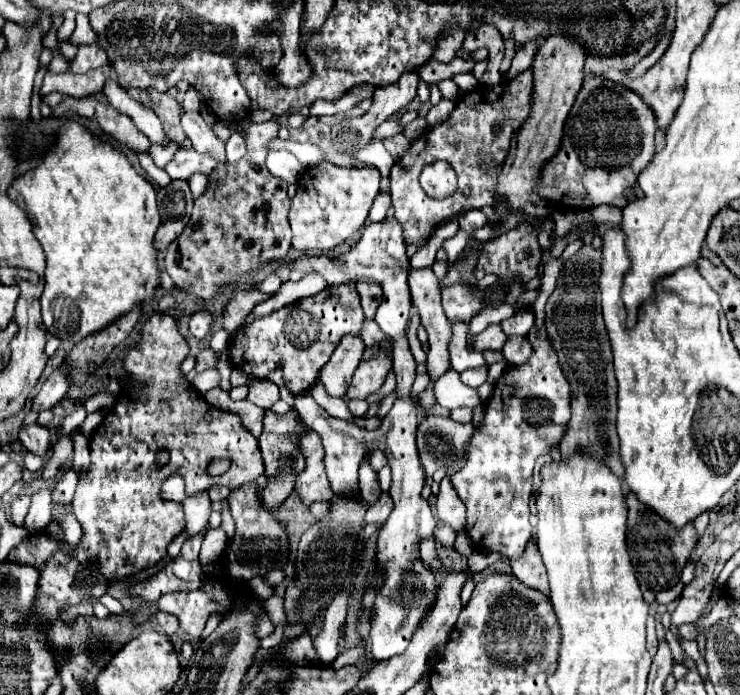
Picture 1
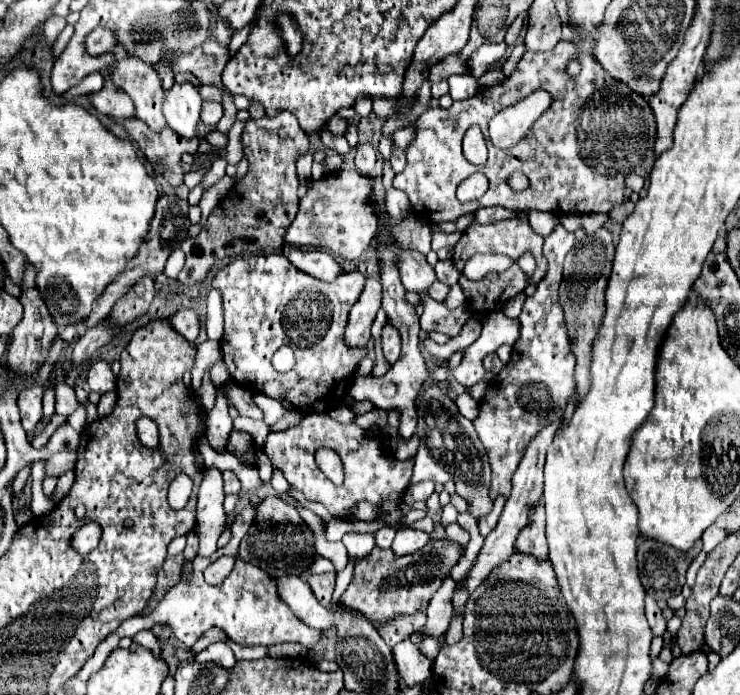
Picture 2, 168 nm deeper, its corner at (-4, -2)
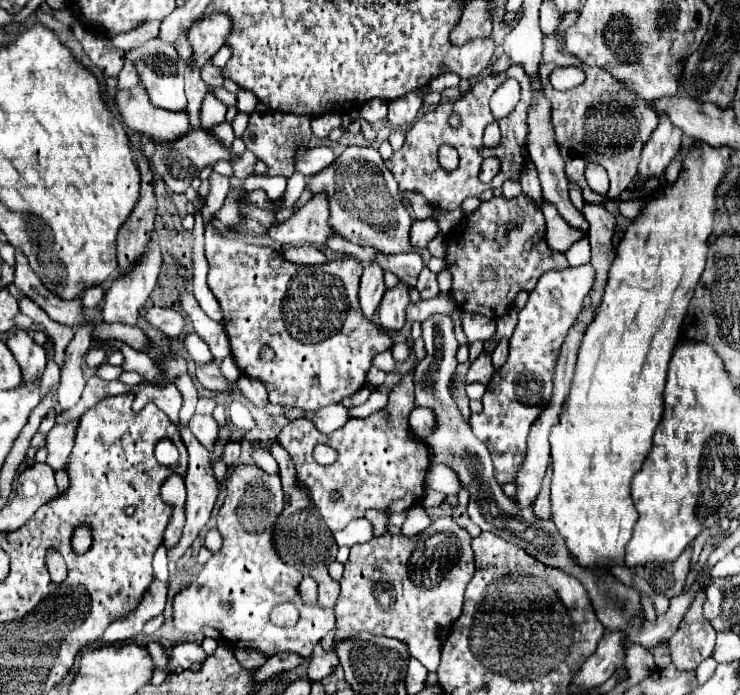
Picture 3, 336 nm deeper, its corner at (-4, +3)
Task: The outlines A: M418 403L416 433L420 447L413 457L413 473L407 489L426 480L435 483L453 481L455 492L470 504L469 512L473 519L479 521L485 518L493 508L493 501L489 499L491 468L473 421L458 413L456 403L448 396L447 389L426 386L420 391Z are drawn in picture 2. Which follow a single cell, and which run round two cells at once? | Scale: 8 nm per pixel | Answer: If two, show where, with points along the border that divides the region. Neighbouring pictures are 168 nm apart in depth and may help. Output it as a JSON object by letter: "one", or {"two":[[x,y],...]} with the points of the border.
{"A":"one"}

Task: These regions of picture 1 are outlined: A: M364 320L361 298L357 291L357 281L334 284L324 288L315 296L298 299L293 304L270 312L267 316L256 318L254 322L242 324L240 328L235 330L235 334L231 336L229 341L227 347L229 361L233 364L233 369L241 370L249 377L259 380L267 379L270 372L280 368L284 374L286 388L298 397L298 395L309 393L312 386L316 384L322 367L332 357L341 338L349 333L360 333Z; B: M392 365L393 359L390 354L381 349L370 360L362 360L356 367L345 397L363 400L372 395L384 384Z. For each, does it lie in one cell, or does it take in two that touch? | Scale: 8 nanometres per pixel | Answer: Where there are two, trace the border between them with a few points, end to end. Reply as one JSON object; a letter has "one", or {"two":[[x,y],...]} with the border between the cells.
{"A":"one","B":"one"}

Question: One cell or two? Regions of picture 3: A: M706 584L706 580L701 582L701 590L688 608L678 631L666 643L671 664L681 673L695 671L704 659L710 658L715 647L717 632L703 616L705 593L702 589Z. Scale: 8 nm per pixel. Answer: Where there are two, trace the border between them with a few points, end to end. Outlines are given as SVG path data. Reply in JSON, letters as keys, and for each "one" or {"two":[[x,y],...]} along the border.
{"A":"one"}

